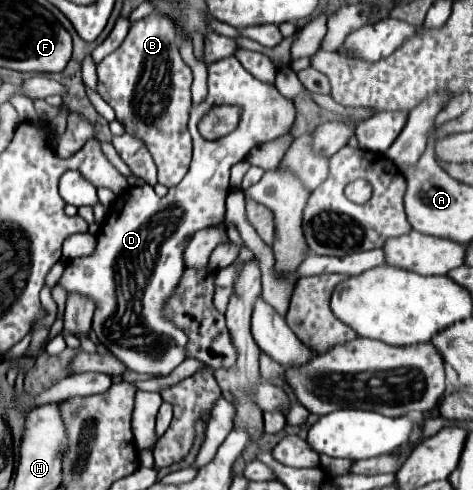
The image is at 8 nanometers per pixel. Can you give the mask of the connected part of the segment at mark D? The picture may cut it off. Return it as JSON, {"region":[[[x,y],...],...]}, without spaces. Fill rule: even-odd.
{"region":[[[235,56],[223,58],[219,62],[209,64],[209,94],[207,98],[191,108],[191,118],[189,118],[189,132],[193,136],[193,160],[189,166],[189,172],[185,178],[179,182],[179,186],[169,188],[167,196],[159,198],[155,190],[149,184],[143,186],[131,186],[123,194],[119,194],[113,204],[109,206],[109,216],[105,224],[101,226],[97,234],[97,250],[91,256],[85,258],[75,258],[67,262],[67,268],[59,280],[61,286],[65,286],[67,292],[81,292],[93,296],[97,302],[97,310],[93,316],[93,332],[105,344],[113,356],[117,356],[127,368],[147,374],[147,376],[169,376],[185,358],[185,346],[187,346],[187,336],[183,330],[179,330],[163,312],[167,306],[169,298],[173,296],[183,272],[185,272],[185,262],[183,262],[183,250],[189,244],[189,238],[207,226],[217,226],[225,220],[225,198],[229,194],[229,170],[233,164],[241,162],[247,158],[251,148],[275,140],[283,136],[289,126],[295,122],[295,106],[291,100],[279,94],[275,84],[261,82],[253,78]],[[219,104],[229,104],[229,106],[239,106],[241,108],[241,118],[237,128],[217,140],[205,140],[197,124],[199,120]]]}

